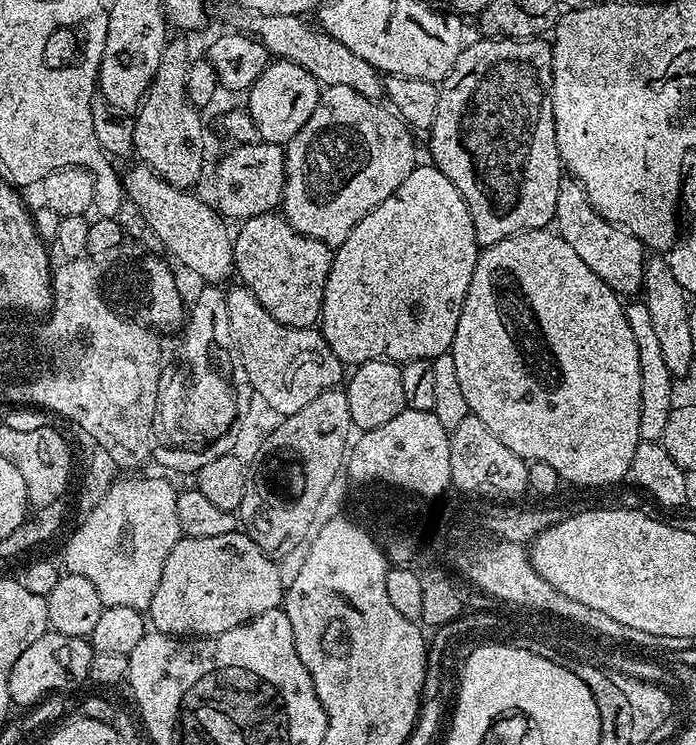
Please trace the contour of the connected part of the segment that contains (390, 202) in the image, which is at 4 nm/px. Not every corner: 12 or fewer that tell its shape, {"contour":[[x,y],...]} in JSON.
{"contour":[[412,173],[332,254],[318,330],[345,366],[449,351],[478,245]]}

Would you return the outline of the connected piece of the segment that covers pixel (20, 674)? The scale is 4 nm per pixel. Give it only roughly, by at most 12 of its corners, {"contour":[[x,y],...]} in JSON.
{"contour":[[44,632],[10,670],[10,698],[27,710],[85,683],[83,636]]}

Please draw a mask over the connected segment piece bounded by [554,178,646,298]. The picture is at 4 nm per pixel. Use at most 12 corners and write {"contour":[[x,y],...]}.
{"contour":[[561,179],[554,228],[621,297],[643,289],[643,242]]}

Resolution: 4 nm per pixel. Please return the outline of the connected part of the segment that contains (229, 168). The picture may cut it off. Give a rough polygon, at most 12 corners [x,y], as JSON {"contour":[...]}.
{"contour":[[237,143],[217,162],[216,211],[229,221],[273,211],[284,148]]}

